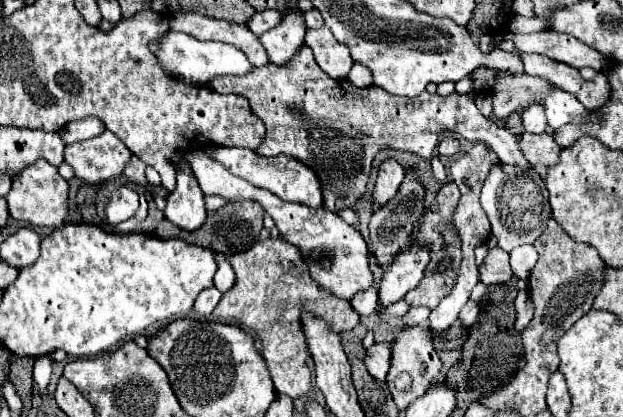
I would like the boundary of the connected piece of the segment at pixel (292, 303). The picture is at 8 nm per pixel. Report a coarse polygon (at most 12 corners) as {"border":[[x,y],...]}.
{"border":[[282,236],[230,256],[214,320],[262,340],[278,392],[310,390],[300,312],[334,332],[360,316],[318,288]]}

